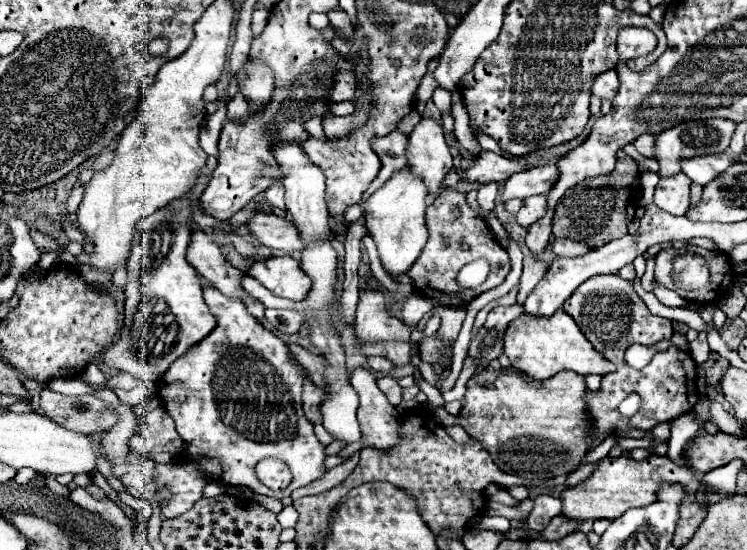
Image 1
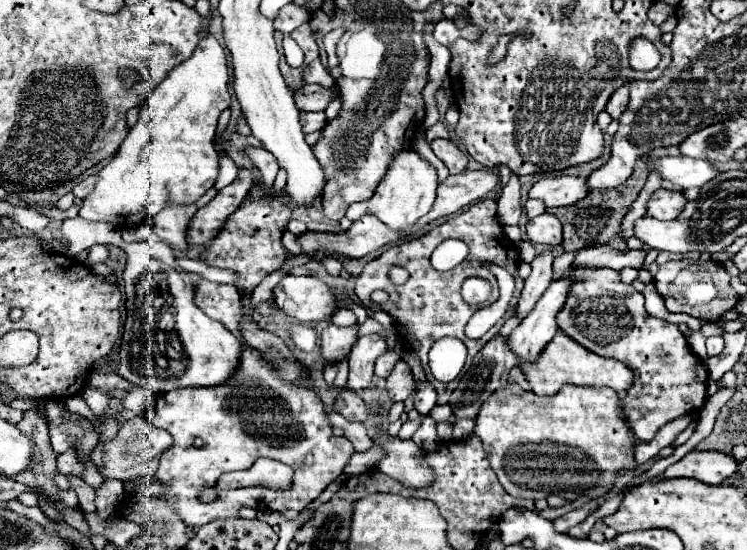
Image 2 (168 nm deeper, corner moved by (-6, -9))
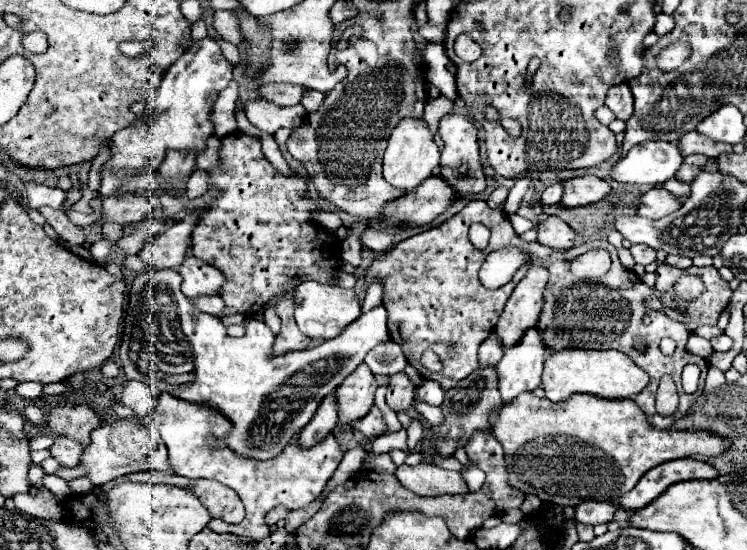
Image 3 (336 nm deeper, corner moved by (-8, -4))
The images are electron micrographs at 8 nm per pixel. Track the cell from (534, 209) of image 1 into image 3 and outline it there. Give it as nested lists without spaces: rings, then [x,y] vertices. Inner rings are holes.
[[[550,216],[548,220],[538,224],[538,244],[548,246],[552,250],[564,252],[574,246],[576,232],[558,216]]]

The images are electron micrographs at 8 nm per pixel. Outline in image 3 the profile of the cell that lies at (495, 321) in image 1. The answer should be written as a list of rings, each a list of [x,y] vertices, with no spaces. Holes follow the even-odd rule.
[[[478,368],[476,372],[472,372],[472,376],[460,380],[460,384],[456,384],[456,388],[446,390],[444,402],[440,404],[440,410],[444,412],[444,422],[440,426],[430,426],[422,432],[420,444],[416,446],[416,452],[420,452],[422,462],[434,464],[434,458],[428,456],[452,456],[454,450],[458,448],[458,444],[466,444],[474,432],[492,432],[492,424],[490,424],[490,412],[498,410],[502,406],[500,400],[500,392],[496,388],[496,372],[494,368]]]

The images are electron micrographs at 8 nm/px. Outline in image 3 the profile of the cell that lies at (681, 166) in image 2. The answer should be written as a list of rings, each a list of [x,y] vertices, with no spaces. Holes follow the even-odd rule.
[[[644,142],[614,162],[608,176],[624,184],[658,186],[672,178],[682,162],[684,158],[672,142]]]

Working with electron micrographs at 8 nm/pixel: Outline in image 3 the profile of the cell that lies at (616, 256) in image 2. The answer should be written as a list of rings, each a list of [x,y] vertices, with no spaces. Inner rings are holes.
[[[636,244],[636,246],[632,246],[630,252],[632,252],[636,264],[646,266],[646,264],[658,262],[658,258],[656,258],[656,250],[654,250],[654,248],[648,248],[648,246],[644,246],[644,244]]]

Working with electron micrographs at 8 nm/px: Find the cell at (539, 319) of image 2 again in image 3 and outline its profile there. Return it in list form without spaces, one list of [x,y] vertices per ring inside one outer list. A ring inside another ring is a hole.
[[[530,328],[516,348],[504,352],[496,366],[502,404],[510,404],[520,392],[532,392],[542,384],[540,378],[546,356],[548,348],[542,344],[536,328]]]

